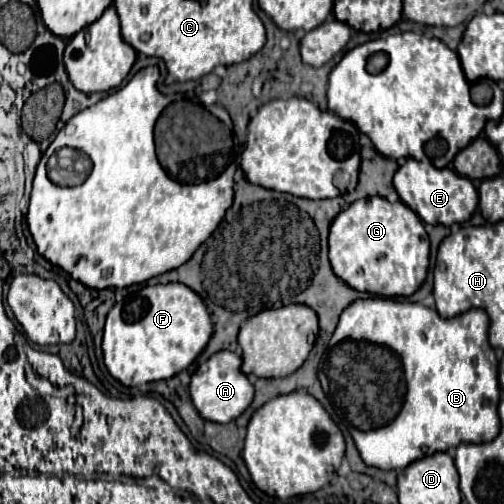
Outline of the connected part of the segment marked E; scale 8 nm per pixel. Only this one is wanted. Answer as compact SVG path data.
M407 159L395 173L393 185L399 193L399 199L411 207L423 223L429 225L453 225L467 221L473 211L477 209L479 197L473 183L461 175L457 175L451 169L435 169L429 159L418 161Z

